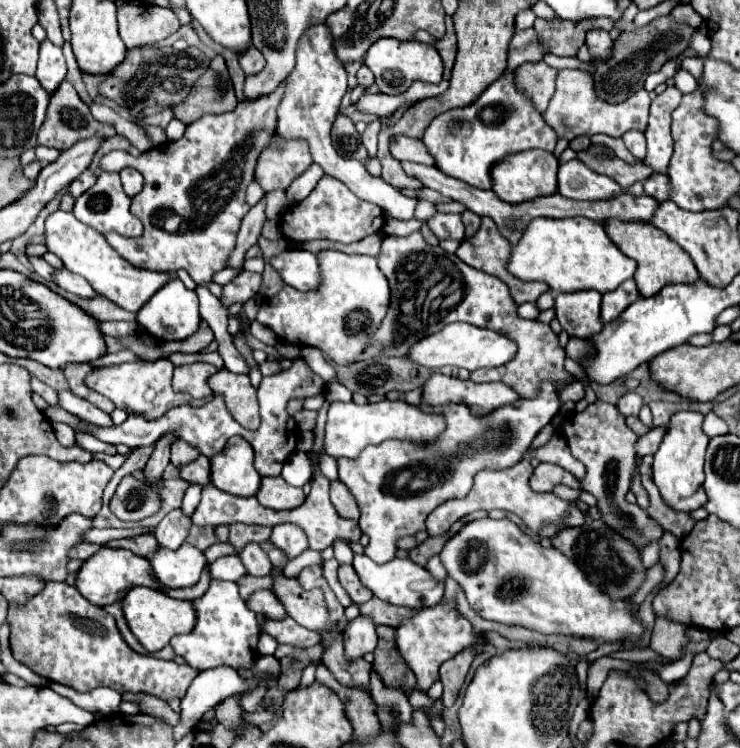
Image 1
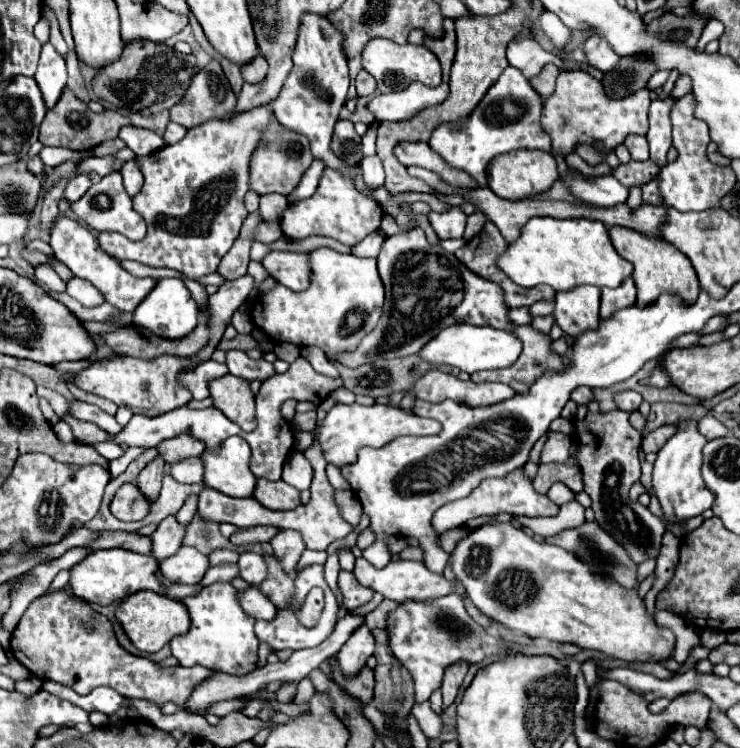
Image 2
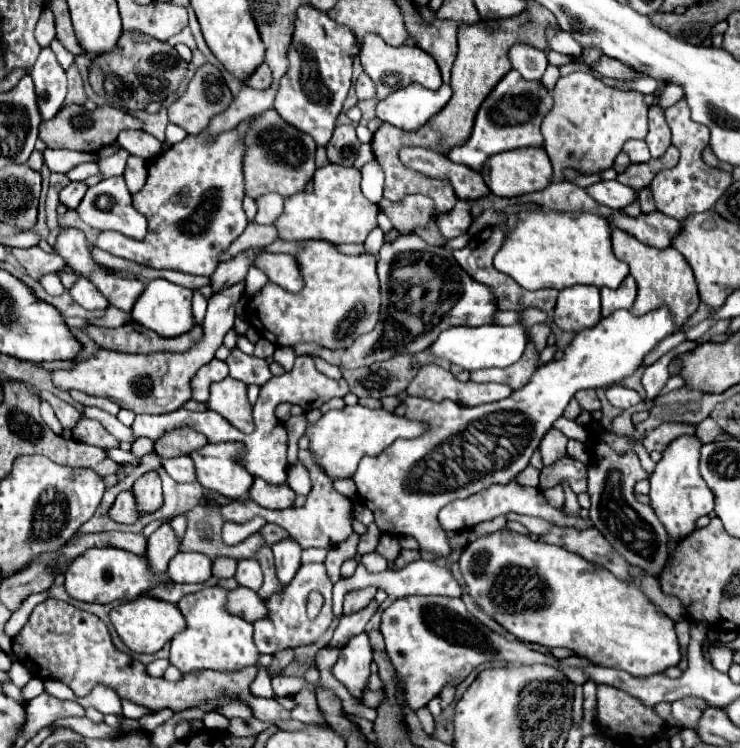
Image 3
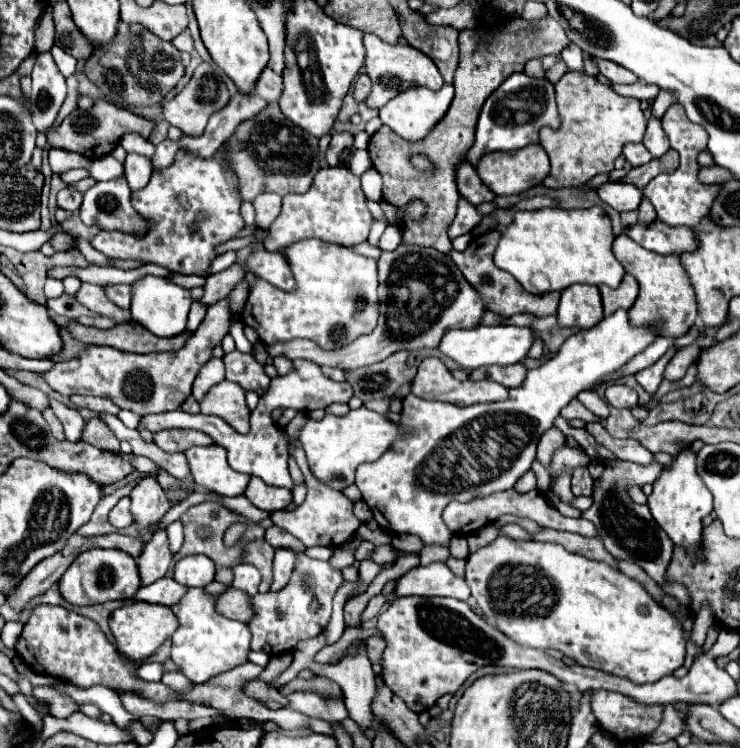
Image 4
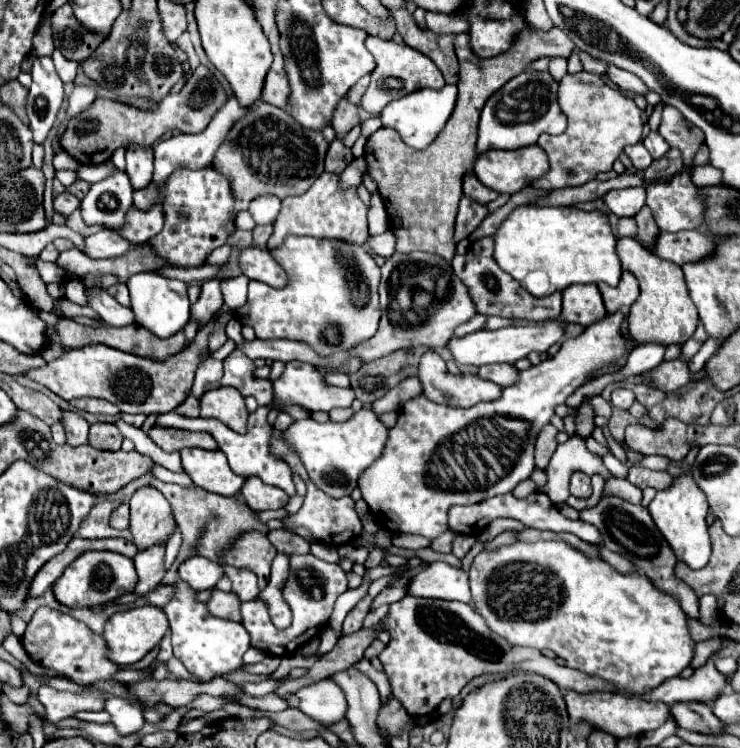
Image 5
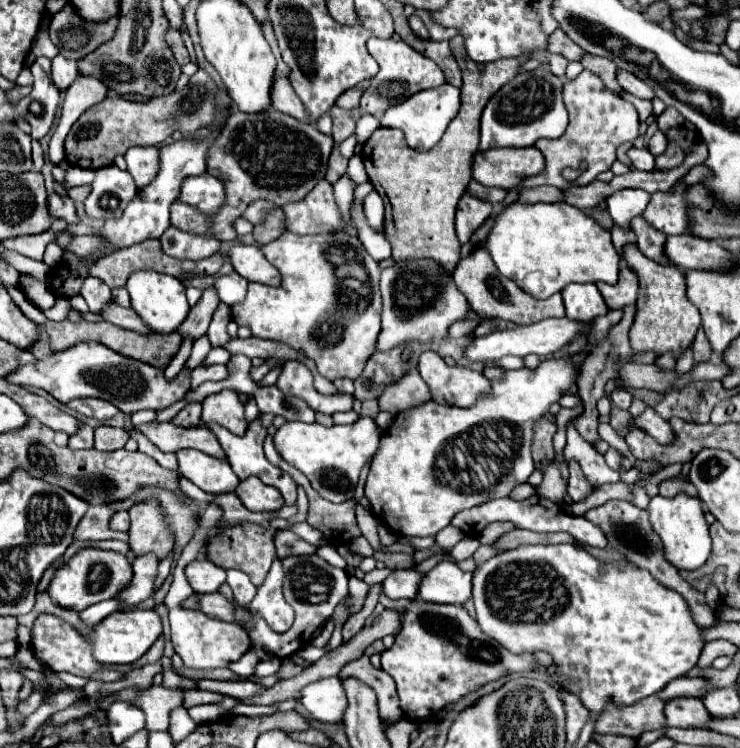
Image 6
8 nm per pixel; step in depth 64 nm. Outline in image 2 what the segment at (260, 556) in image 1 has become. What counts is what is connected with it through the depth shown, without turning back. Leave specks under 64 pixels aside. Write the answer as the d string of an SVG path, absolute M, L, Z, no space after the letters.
M252 550L242 552L238 566L240 566L240 576L250 584L260 584L264 580L264 576L268 574L266 560L260 552L252 552Z

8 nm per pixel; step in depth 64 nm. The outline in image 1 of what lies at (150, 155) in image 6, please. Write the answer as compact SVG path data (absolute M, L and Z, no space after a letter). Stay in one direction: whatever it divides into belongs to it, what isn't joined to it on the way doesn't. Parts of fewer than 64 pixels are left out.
M124 168L124 170L120 172L120 178L122 178L124 192L126 192L130 198L136 196L136 194L142 190L144 180L142 180L142 174L140 174L138 170L134 170L134 168Z

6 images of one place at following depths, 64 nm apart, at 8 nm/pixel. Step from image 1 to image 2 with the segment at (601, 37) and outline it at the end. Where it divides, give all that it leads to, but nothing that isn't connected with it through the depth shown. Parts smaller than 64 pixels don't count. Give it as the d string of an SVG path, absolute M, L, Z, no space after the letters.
M600 36L588 38L584 44L584 52L586 52L588 64L592 64L602 72L610 72L618 64L616 52L612 52L612 48L608 48L608 40L600 40Z

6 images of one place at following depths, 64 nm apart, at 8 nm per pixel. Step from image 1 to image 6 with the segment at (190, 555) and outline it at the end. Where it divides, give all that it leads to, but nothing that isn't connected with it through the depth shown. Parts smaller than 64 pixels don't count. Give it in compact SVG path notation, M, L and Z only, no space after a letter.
M194 560L184 568L184 574L190 582L190 586L194 588L194 592L198 594L208 594L208 592L216 592L218 586L222 582L226 582L226 572L224 568L216 566L210 560Z

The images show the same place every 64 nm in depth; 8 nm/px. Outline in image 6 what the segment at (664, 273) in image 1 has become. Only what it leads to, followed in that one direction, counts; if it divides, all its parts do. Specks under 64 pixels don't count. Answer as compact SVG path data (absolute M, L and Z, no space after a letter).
M626 244L622 248L622 260L636 272L640 280L636 316L630 328L632 350L654 350L658 356L664 352L674 352L674 356L678 356L686 346L692 344L696 330L700 328L700 312L686 296L684 274L676 266L664 266L646 258L636 244Z

